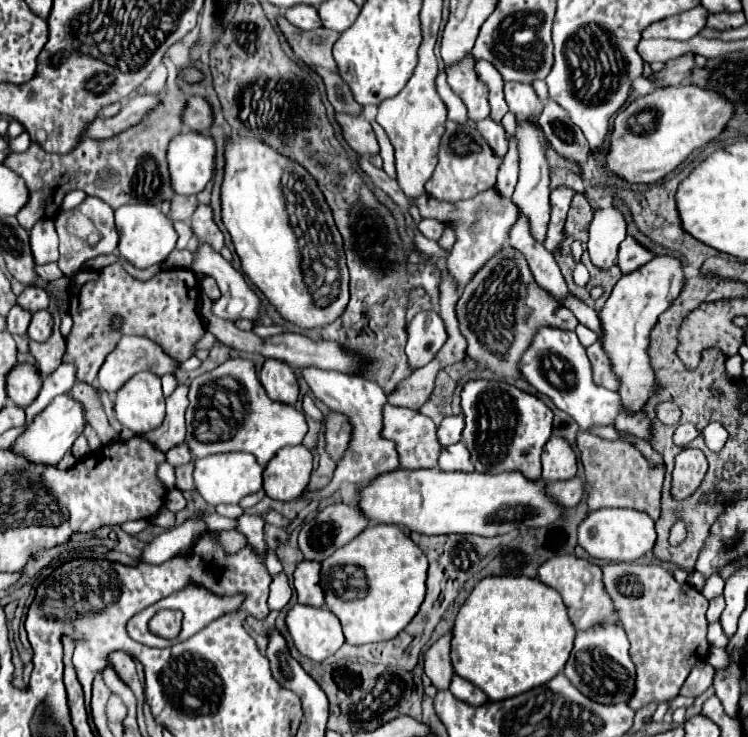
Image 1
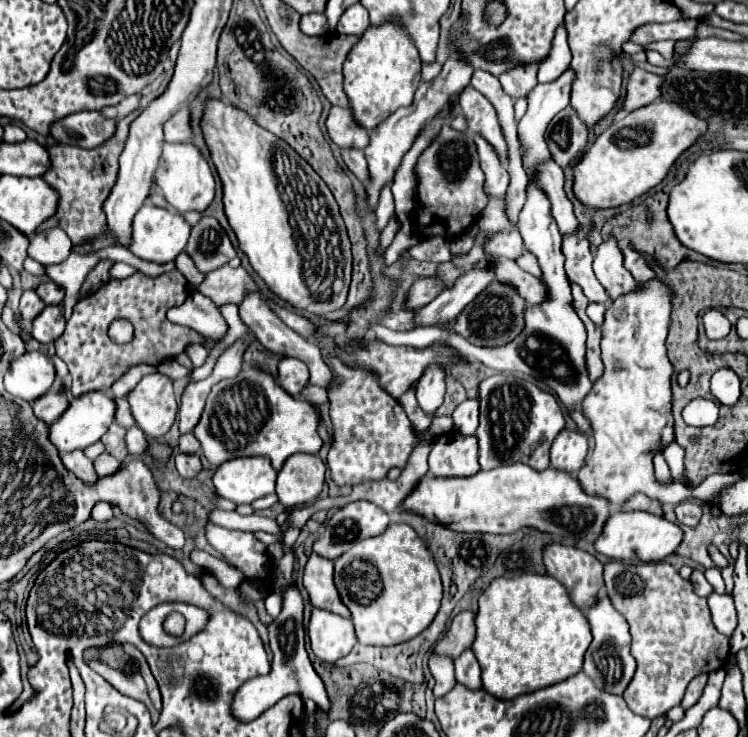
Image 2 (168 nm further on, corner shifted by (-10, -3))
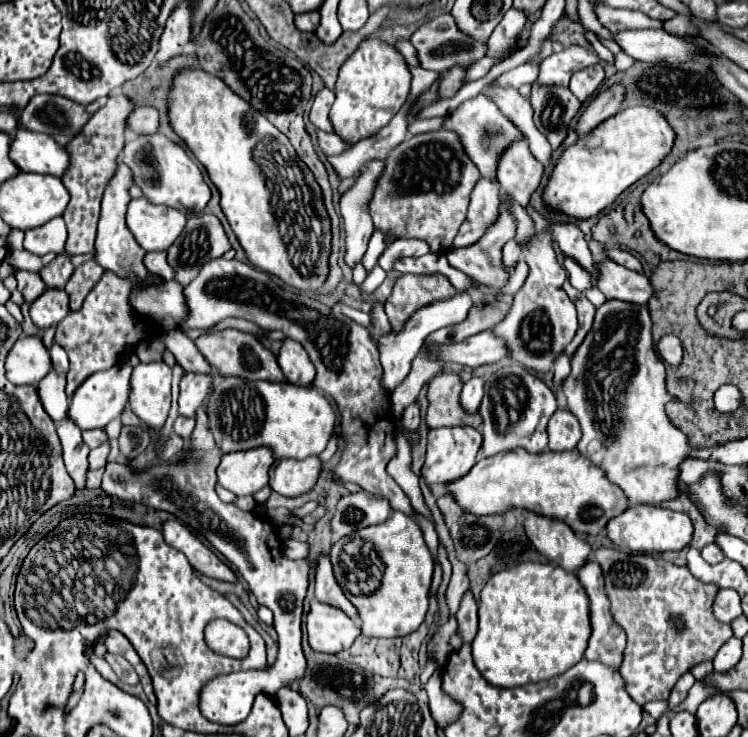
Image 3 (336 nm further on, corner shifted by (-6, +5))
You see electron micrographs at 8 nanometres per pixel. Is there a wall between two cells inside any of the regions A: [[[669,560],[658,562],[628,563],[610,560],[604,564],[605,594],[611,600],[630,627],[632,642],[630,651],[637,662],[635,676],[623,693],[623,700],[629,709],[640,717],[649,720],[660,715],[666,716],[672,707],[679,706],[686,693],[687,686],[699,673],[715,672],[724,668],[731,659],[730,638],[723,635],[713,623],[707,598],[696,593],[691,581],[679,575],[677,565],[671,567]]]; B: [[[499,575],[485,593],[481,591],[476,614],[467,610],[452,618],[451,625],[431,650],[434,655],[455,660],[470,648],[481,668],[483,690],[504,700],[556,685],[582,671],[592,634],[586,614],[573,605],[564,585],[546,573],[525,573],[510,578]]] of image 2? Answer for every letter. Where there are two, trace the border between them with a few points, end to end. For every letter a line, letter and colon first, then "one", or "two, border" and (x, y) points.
A: one
B: two, border (474, 614), (475, 634), (470, 647)

